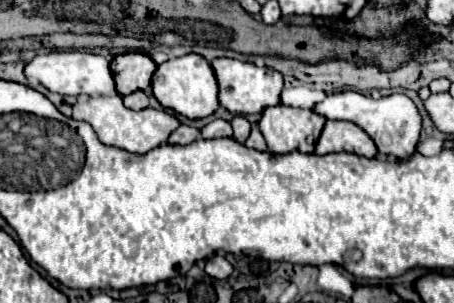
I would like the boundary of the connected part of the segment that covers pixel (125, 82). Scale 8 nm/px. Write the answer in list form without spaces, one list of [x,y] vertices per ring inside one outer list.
[[[125,52],[115,56],[111,60],[111,72],[117,92],[125,96],[137,90],[147,90],[155,68],[155,62],[141,52]]]

